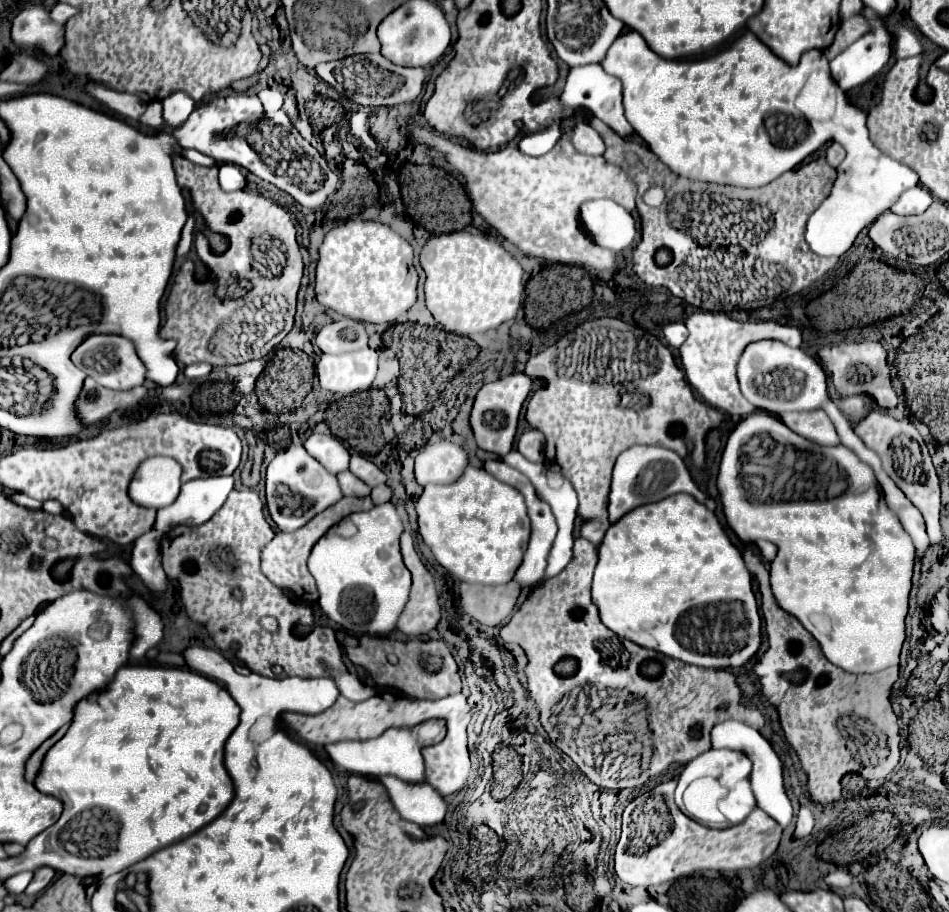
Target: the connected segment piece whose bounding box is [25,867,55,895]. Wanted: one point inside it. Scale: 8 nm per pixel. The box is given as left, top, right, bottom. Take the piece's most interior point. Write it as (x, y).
(44, 876)

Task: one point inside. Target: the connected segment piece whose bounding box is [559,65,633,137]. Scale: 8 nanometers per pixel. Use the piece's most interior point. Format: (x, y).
(589, 87)

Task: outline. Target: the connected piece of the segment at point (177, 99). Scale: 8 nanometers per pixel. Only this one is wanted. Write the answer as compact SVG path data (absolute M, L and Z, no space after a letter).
M177 91L167 101L167 119L187 119L193 109L195 101L185 91Z

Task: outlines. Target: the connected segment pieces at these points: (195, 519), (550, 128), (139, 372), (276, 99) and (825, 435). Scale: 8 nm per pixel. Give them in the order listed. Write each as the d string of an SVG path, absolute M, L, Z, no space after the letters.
M215 477L215 479L193 479L181 485L177 501L167 507L167 519L179 523L201 525L219 511L225 503L229 491L233 489L233 477Z
M553 121L547 127L529 133L519 142L520 150L530 156L539 156L552 150L561 137L561 121Z
M91 335L87 337L71 355L71 361L89 377L93 377L99 385L109 389L131 389L143 385L145 381L145 367L139 361L135 347L129 339L121 335Z
M268 88L258 93L258 97L264 107L265 117L269 119L271 116L268 115L273 115L273 113L275 113L277 109L281 109L281 105L283 105L283 97L281 97L281 93L275 89L276 88Z
M793 411L793 413L779 413L779 419L791 427L791 431L803 435L805 439L819 443L819 445L837 445L839 437L835 427L825 411Z

